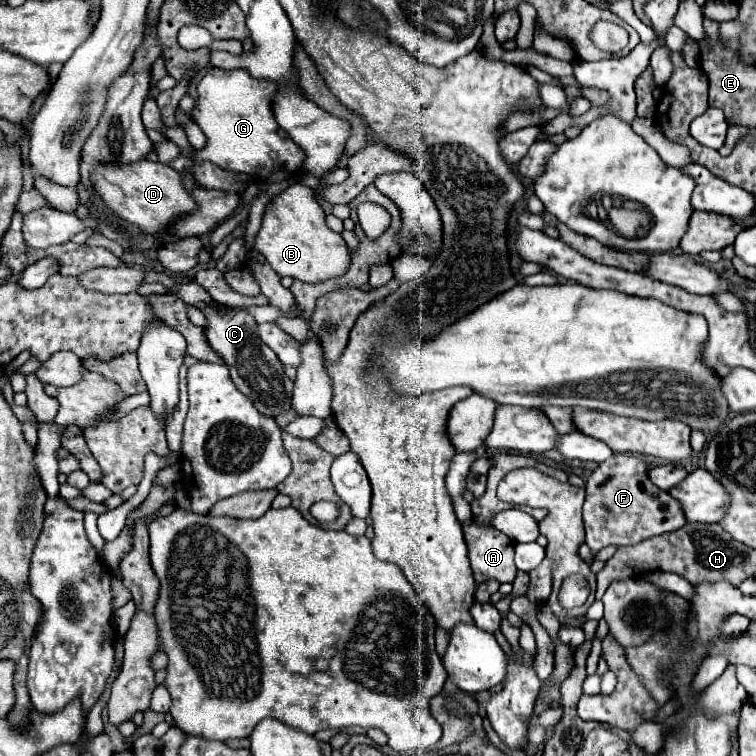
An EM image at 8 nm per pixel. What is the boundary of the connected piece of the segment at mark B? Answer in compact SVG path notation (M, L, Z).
M290 185L282 197L274 197L274 203L266 207L262 229L256 235L254 249L260 251L272 269L282 277L300 279L304 283L322 283L334 277L342 277L350 265L350 253L340 233L334 233L326 221L324 211L316 201L316 195L306 185Z

